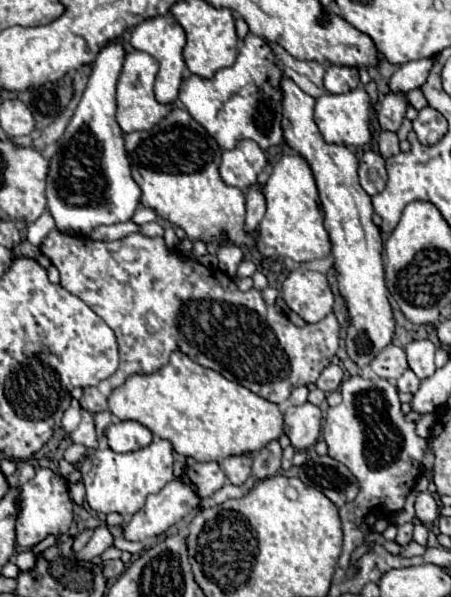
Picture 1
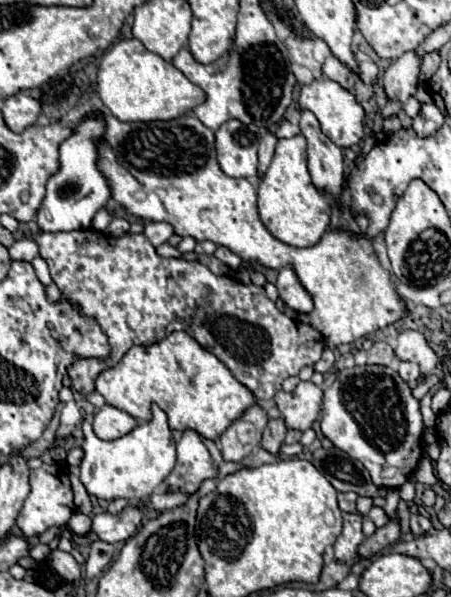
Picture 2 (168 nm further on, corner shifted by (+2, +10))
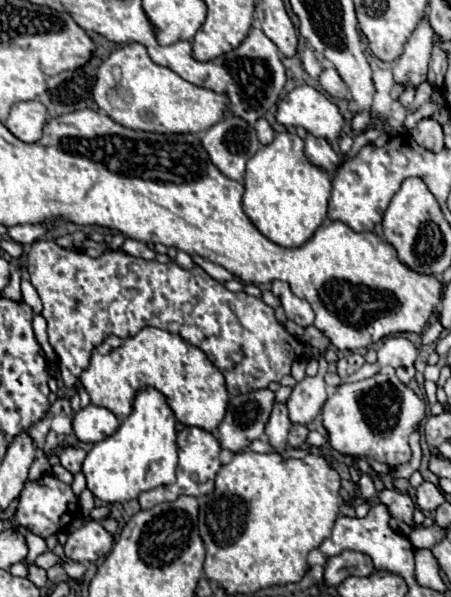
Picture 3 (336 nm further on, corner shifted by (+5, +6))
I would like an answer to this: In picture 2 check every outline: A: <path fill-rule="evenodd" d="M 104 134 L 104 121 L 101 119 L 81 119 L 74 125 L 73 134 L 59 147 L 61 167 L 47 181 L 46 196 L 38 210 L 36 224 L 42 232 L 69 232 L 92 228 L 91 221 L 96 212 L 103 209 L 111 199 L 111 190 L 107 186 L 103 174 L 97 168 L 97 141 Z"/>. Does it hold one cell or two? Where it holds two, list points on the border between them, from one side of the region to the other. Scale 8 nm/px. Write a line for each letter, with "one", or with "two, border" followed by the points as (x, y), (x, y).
A: one

